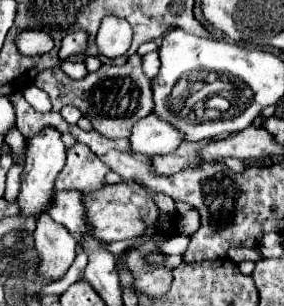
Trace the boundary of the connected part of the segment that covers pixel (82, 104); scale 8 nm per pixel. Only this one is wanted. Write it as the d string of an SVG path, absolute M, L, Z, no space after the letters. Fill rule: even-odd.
M139 53L131 55L125 65L101 65L99 71L89 73L81 81L69 79L59 67L45 69L41 71L41 75L37 75L35 85L51 97L55 111L61 111L65 105L75 105L83 113L83 117L91 121L93 129L101 135L107 135L107 139L127 139L129 131L133 129L133 123L153 111L151 81L141 69Z

